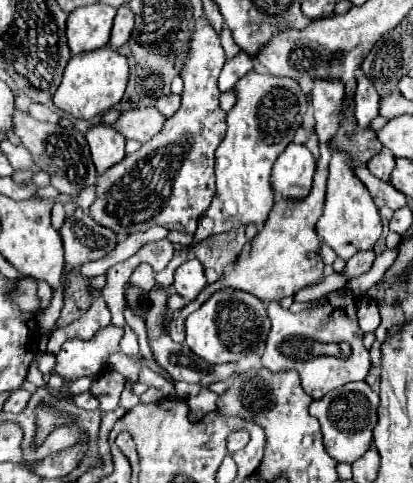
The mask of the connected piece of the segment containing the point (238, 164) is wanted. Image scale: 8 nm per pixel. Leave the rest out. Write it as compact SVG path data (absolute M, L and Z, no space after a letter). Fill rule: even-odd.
M258 68L240 78L236 92L238 100L228 112L226 136L216 150L216 196L210 208L200 216L194 242L236 226L262 226L266 222L274 204L274 190L270 186L272 166L302 126L302 116L308 108L308 98L296 80L276 78Z

